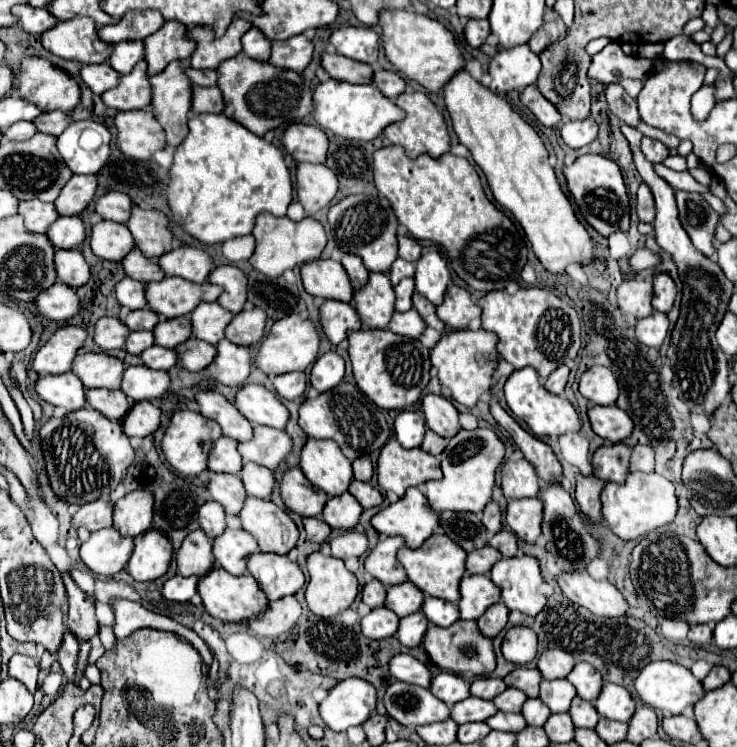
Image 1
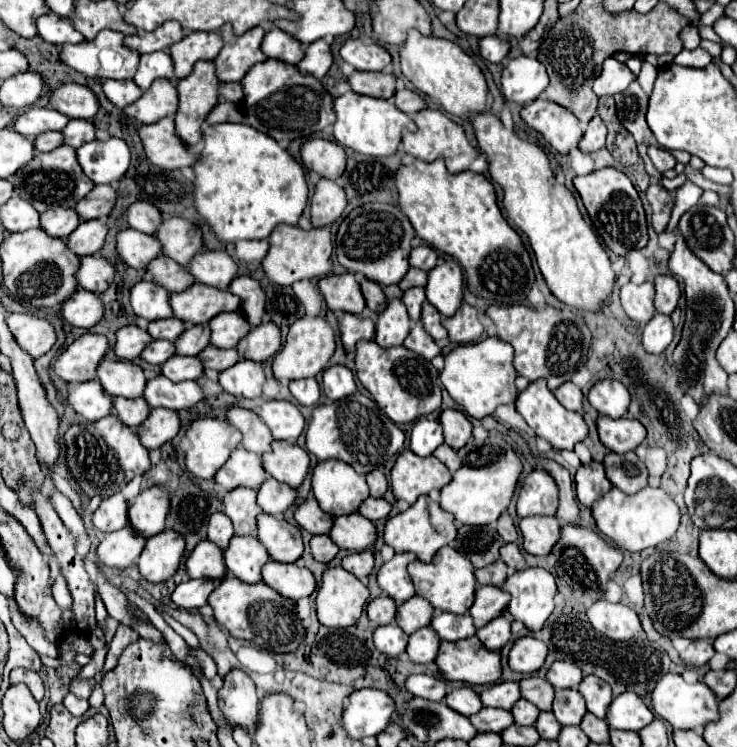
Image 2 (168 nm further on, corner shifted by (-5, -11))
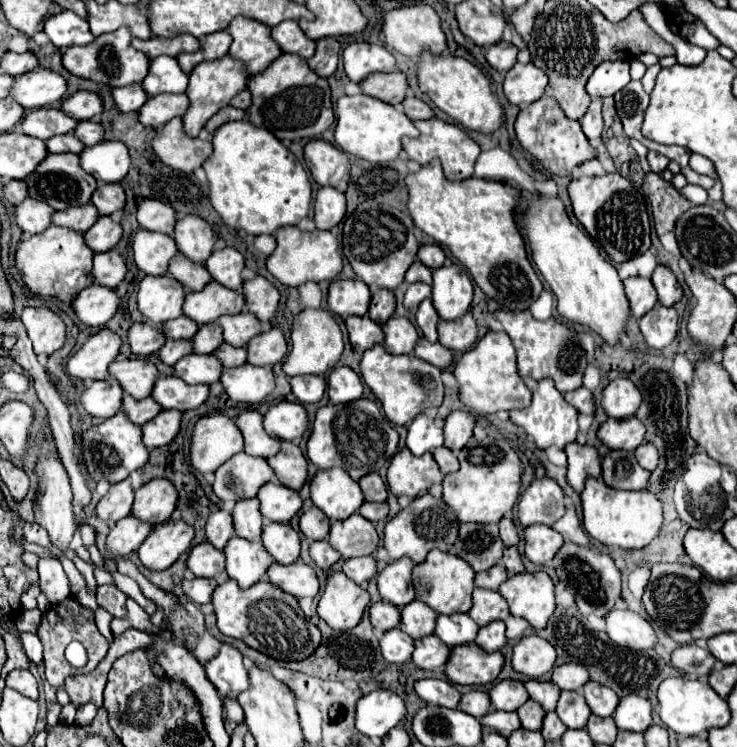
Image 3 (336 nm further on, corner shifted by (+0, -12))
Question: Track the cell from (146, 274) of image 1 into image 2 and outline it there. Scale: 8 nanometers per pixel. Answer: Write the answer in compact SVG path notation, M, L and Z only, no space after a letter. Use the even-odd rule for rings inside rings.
M160 255L156 261L152 261L146 271L154 277L154 281L172 293L184 291L194 283L194 277L188 273L188 269L166 255Z

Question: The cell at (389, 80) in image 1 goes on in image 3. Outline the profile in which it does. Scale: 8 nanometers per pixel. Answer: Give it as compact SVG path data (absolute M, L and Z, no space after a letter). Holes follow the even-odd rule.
M407 96L401 104L403 104L403 112L411 120L427 120L427 118L433 118L433 110L423 100L419 100L415 96Z

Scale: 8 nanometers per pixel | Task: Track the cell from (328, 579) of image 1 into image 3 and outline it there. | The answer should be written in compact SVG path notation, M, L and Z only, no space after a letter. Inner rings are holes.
M343 572L327 576L317 614L335 630L349 630L359 624L365 608L369 606L367 590L359 588Z

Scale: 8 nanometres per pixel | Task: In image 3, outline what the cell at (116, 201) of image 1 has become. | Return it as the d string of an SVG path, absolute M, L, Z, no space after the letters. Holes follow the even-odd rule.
M141 200L137 204L137 222L143 230L171 234L175 226L175 210L159 200Z

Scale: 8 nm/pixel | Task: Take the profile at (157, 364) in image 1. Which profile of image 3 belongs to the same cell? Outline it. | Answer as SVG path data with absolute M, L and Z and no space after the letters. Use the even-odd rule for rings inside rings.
M189 354L183 356L175 366L175 376L187 384L213 384L221 378L221 362L213 354Z

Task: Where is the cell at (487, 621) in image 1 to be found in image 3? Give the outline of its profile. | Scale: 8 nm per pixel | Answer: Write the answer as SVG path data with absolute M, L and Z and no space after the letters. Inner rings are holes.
M495 620L495 622L479 628L475 644L479 644L485 652L501 650L505 646L505 624L501 620Z

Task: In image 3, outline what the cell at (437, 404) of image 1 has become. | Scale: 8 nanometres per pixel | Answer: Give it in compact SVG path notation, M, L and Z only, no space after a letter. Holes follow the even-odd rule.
M465 410L451 412L445 418L445 446L453 452L459 452L473 436L473 426L475 426L475 418L471 412Z

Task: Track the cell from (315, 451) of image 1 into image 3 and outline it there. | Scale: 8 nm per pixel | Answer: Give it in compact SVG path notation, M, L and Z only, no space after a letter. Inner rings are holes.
M343 468L319 470L311 480L311 500L329 520L343 520L359 510L363 492Z

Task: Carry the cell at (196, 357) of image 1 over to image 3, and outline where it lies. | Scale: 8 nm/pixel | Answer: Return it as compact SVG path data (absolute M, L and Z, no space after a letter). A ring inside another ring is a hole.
M223 342L223 344L213 352L213 356L217 356L225 368L233 368L233 366L245 364L245 360L247 360L247 350L245 350L245 348L235 348L235 346Z

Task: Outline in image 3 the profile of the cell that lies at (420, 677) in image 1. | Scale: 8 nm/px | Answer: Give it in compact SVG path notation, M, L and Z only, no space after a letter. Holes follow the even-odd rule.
M435 678L415 682L415 692L427 704L445 706L445 708L457 708L457 702L461 698L461 694L457 692L457 688L451 682L435 680Z

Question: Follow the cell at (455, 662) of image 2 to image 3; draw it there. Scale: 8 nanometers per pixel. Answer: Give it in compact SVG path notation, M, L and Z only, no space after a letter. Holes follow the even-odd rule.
M477 644L451 648L445 662L445 674L453 684L481 686L493 682L503 668L501 652L483 652Z

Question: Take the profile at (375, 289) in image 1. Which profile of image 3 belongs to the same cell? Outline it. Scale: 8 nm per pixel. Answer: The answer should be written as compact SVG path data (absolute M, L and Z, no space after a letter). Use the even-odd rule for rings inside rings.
M397 314L391 316L391 320L387 320L387 324L383 324L383 332L385 332L383 348L389 354L413 352L413 346L417 342L417 330L407 318L397 316Z

